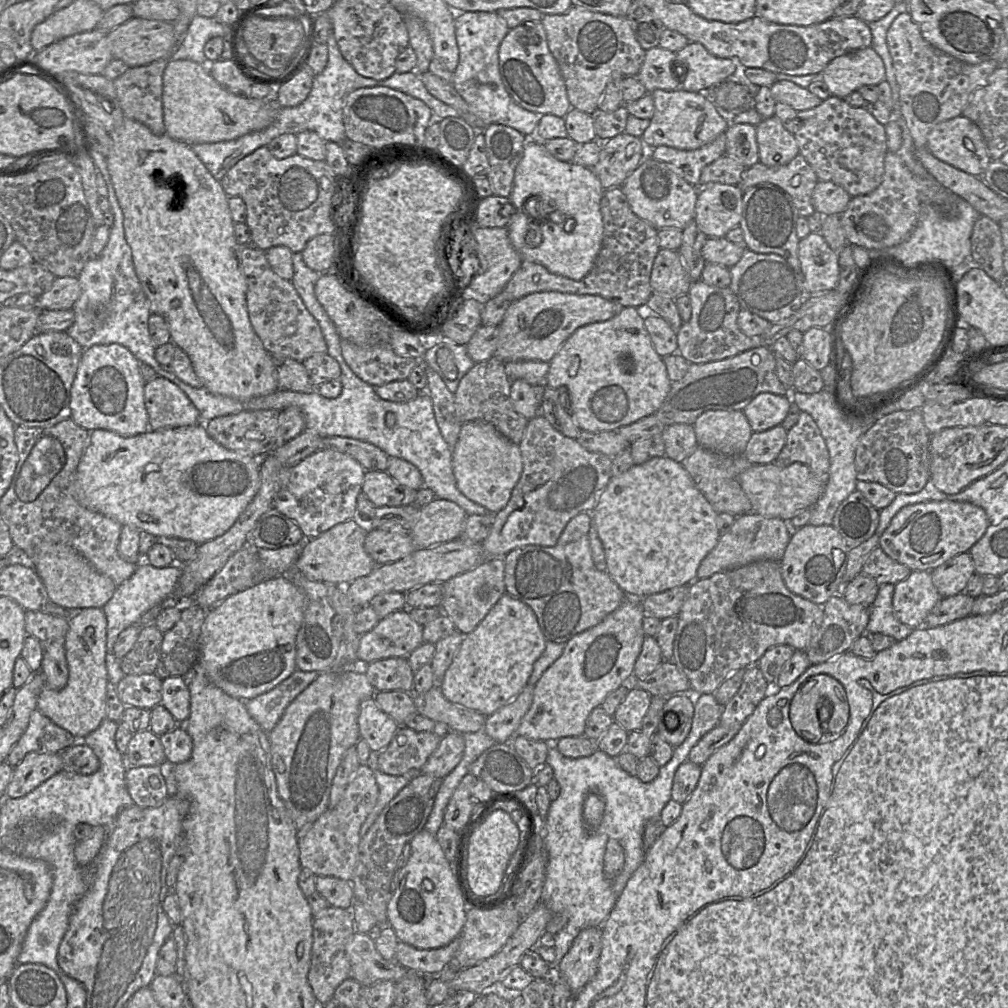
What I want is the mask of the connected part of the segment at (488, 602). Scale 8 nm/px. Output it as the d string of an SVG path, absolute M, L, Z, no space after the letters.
M494 558L443 582L440 608L442 613L451 619L457 632L463 636L470 634L506 592L504 570L504 558Z

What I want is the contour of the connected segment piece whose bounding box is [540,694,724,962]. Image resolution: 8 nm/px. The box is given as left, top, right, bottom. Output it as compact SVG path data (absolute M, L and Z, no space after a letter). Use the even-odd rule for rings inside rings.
M713 694L693 696L694 715L689 735L681 745L674 748L670 761L659 768L658 775L649 783L631 776L622 770L616 758L598 749L588 757L567 758L559 752L556 743L548 743L546 764L553 769L554 779L559 783L561 792L555 801L551 801L543 820L548 863L540 904L553 915L566 915L568 919L567 925L555 935L557 962L567 954L581 931L603 925L628 880L644 860L645 825L651 819L659 819L663 808L672 799L672 784L677 768L688 760L690 750L698 741L719 725L724 706L717 702ZM589 793L599 794L605 802L603 819L595 831L589 830L583 819L584 800ZM610 839L621 844L625 855L622 870L611 879L604 871L604 857Z

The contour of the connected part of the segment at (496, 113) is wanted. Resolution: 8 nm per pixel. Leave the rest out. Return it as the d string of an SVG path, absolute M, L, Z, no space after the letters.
M496 12L457 13L455 36L459 61L453 72L452 85L483 125L501 124L514 128L526 137L535 137L537 125L543 115L528 111L515 103L501 80L498 50L508 31L506 22Z

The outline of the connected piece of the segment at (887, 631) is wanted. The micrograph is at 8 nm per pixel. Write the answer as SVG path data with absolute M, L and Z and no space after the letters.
M890 583L879 587L877 596L870 606L870 617L865 634L881 633L901 641L914 630L900 622L894 614L892 605L894 590L895 585Z

